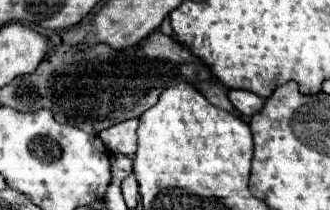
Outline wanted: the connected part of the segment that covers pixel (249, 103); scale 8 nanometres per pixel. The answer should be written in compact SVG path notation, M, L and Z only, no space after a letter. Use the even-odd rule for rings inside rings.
M229 90L227 92L231 104L245 116L251 116L255 112L259 112L259 108L263 108L263 100L247 90Z

